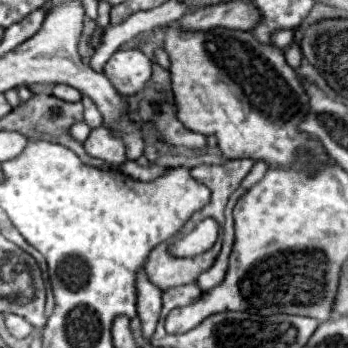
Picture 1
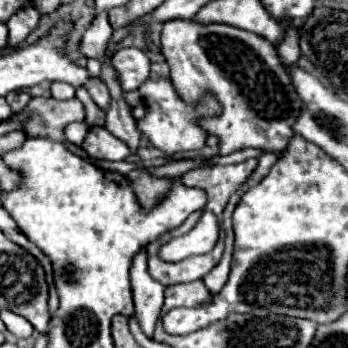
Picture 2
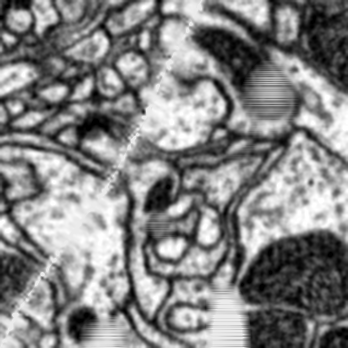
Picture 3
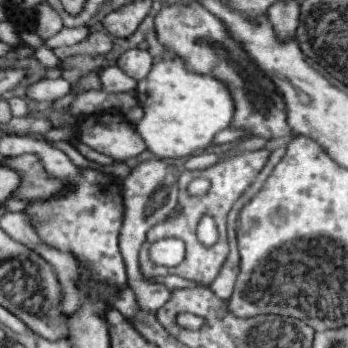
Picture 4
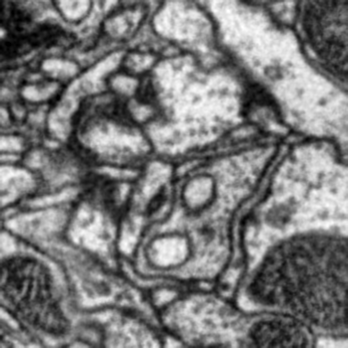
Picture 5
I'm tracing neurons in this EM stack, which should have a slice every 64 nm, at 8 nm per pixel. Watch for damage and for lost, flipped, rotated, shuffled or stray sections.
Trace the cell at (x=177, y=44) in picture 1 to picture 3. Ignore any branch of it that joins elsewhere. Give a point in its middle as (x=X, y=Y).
(x=209, y=43)

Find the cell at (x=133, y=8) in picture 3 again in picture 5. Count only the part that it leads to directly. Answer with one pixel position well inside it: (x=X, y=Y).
(x=124, y=26)

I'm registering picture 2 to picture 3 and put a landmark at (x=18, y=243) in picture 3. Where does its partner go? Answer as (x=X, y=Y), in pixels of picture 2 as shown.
(x=20, y=239)

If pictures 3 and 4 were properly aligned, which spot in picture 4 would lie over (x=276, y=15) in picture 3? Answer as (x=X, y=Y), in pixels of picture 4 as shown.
(x=274, y=19)

